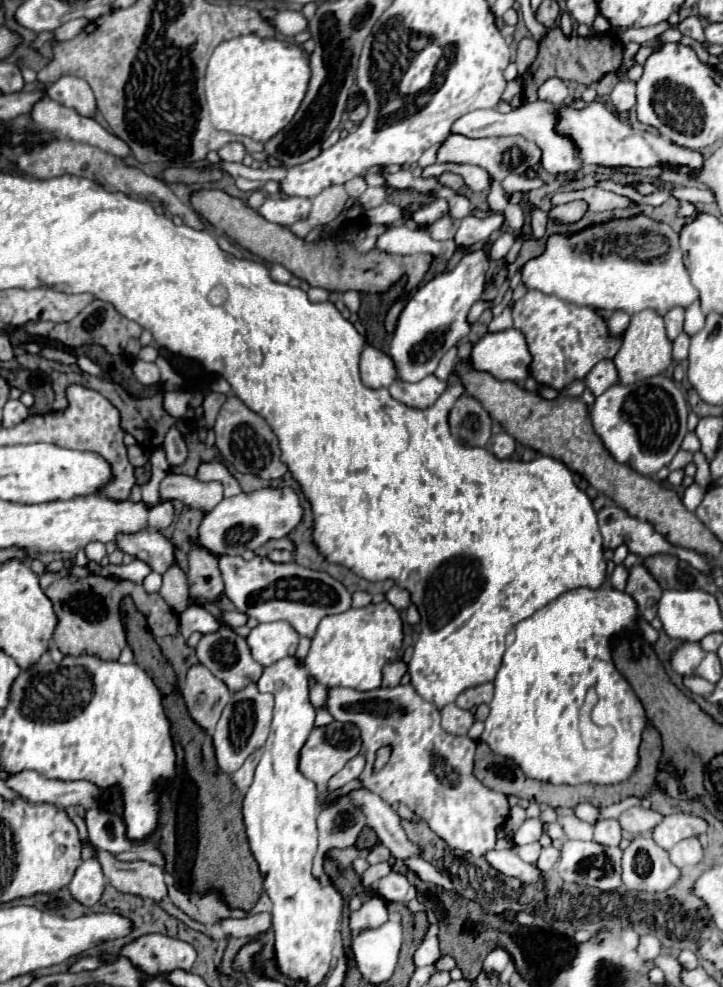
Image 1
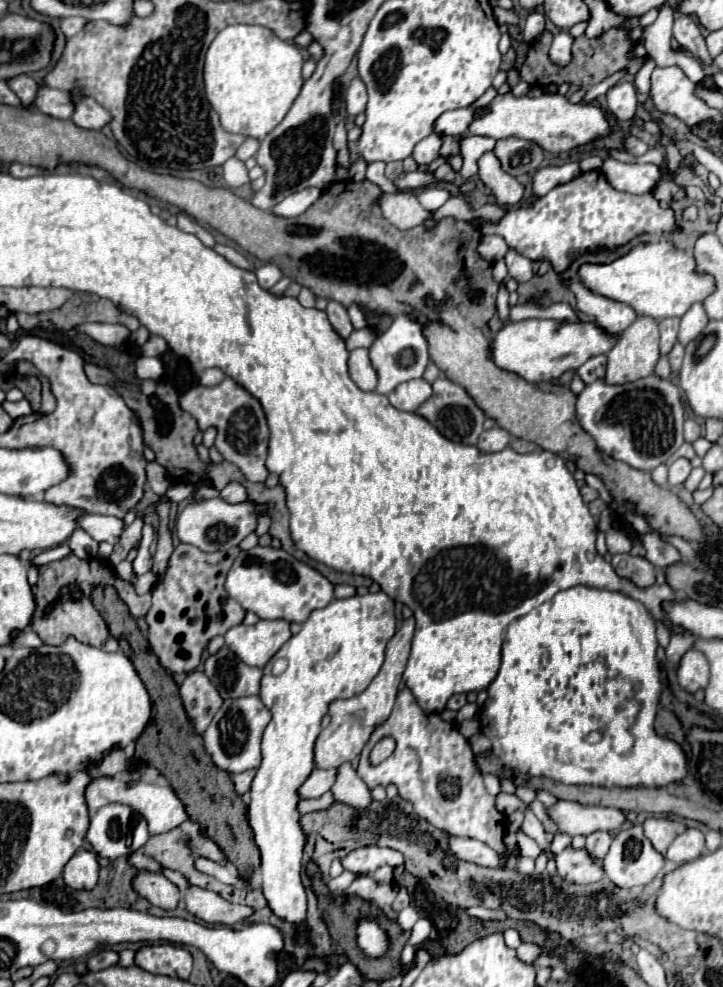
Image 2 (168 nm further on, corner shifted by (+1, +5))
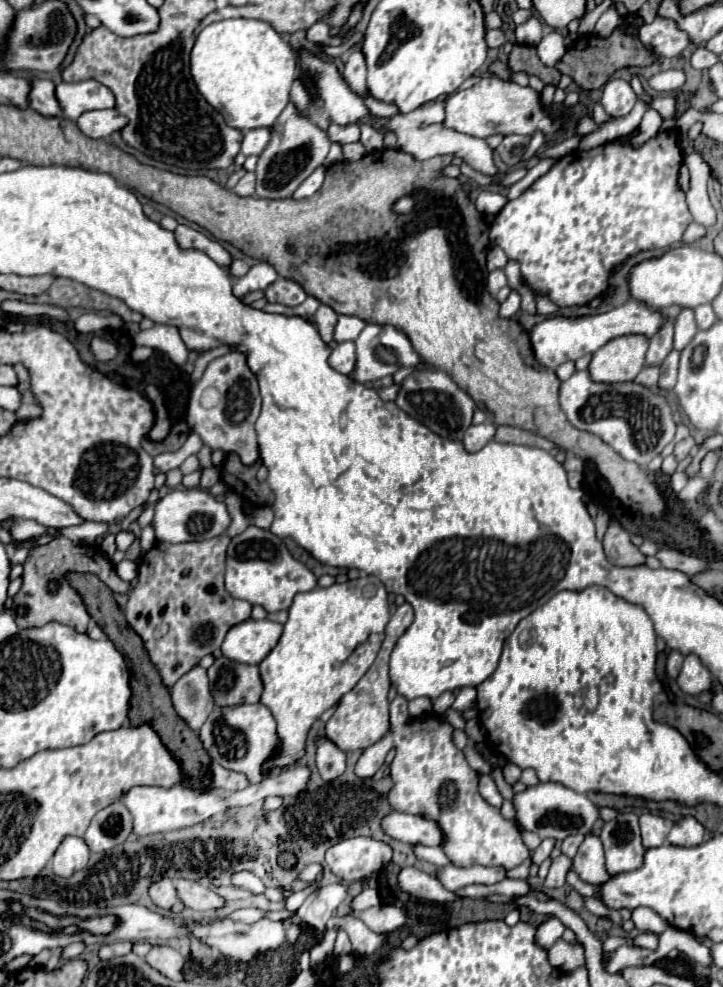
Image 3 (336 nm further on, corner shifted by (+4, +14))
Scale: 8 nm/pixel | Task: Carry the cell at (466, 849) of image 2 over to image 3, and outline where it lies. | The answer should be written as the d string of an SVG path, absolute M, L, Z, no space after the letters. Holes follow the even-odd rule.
M389 813L381 821L383 833L403 843L423 843L423 845L439 845L443 833L437 823L427 821L419 815L409 813Z

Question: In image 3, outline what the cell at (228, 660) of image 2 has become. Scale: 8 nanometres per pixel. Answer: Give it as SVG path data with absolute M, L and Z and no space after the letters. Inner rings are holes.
M219 657L209 667L211 695L217 707L239 705L239 703L259 703L263 693L263 683L259 677L259 667L241 665L231 659Z

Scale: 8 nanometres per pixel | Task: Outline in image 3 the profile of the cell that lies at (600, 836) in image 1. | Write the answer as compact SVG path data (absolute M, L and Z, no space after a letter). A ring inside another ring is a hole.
M585 835L585 841L581 843L577 855L573 857L573 869L585 883L599 885L609 879L605 869L603 845L597 835Z

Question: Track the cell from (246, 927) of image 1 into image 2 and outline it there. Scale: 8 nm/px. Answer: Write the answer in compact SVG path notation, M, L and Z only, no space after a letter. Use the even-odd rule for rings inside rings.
M190 886L186 892L186 910L210 926L234 926L254 914L254 908L232 904L220 894Z

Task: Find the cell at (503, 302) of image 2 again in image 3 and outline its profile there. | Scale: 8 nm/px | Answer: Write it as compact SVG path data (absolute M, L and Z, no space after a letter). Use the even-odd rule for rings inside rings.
M501 269L489 273L489 277L487 277L487 287L489 287L489 293L491 293L491 295L497 295L497 291L499 291L501 287L505 287L505 285L507 285L507 277L505 277L505 273L503 273Z

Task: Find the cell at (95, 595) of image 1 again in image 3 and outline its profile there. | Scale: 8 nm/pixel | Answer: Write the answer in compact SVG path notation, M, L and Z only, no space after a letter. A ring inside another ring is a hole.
M57 537L57 539L49 541L47 545L33 547L29 551L27 561L23 563L23 583L21 583L21 589L17 591L17 595L13 597L13 605L11 605L13 619L21 629L41 627L49 621L59 621L63 625L73 627L79 633L87 631L91 617L89 617L83 601L79 599L77 591L65 579L65 573L69 573L69 571L87 571L87 573L101 575L101 581L107 585L115 585L117 593L131 591L129 583L121 581L115 575L113 563L103 555L103 551L99 547L75 545L73 541L69 541L65 537Z

